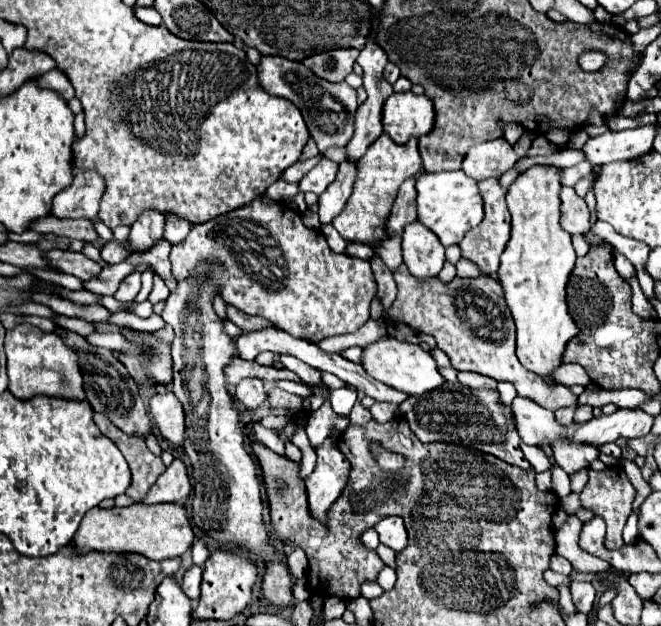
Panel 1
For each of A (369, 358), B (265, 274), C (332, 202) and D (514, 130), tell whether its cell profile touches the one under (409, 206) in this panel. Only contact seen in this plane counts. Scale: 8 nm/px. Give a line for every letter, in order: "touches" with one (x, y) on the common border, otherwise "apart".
A: apart
B: apart
C: apart
D: apart

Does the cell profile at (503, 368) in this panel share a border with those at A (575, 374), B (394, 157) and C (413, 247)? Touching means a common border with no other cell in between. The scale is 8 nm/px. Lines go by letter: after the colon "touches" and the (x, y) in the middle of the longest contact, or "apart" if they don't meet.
A: touches (562, 384)
B: touches (394, 297)
C: touches (416, 275)

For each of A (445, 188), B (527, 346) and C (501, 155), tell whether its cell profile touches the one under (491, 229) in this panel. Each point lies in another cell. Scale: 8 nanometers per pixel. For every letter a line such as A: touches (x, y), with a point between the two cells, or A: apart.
A: touches (483, 211)
B: touches (510, 229)
C: touches (487, 177)

